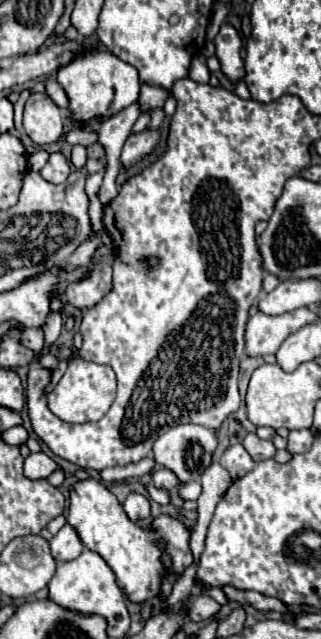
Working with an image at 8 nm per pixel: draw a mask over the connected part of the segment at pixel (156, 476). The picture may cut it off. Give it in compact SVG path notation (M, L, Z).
M157 467L153 473L151 473L151 479L153 479L153 485L157 489L173 489L179 485L179 479L177 475L173 475L173 471L165 469L165 467Z

